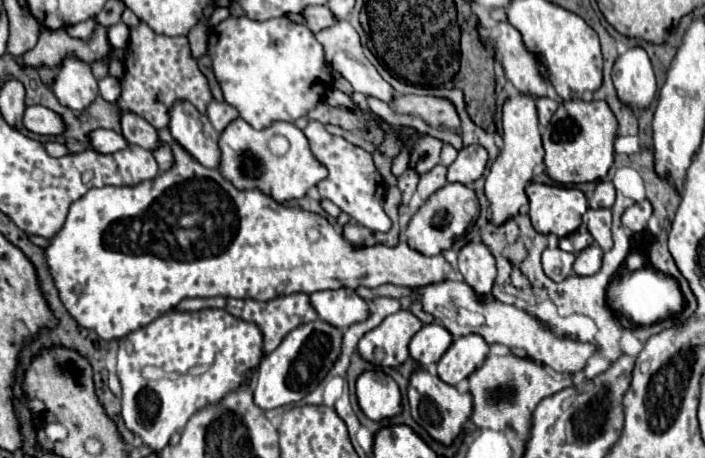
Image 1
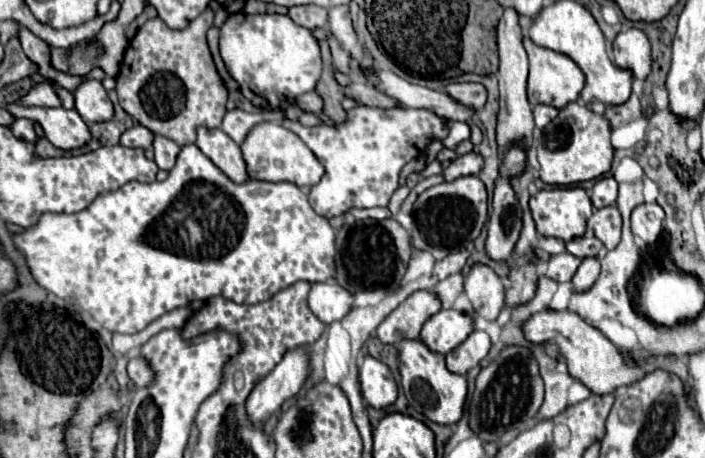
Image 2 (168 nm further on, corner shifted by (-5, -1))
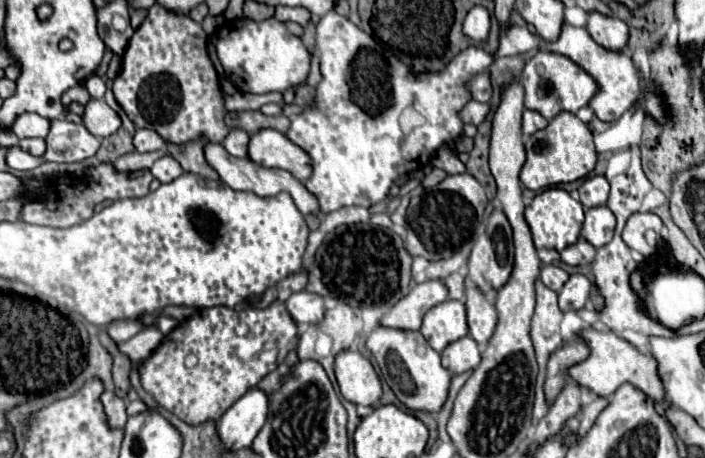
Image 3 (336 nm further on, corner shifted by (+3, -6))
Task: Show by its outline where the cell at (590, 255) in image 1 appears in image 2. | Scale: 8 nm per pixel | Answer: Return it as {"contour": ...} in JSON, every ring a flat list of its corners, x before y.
{"contour":[[588,258,588,260,582,260,582,264,578,266,574,278,572,278,572,288,576,292,586,292,592,288,592,284,596,282,600,274,600,264,596,258]]}

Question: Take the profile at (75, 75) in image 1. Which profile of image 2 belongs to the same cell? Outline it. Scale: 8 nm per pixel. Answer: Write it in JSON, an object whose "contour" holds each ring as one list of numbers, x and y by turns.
{"contour":[[86,80,82,82,76,92,76,110,84,118,84,122,106,122,114,116,114,106,104,90,104,86,98,80]]}

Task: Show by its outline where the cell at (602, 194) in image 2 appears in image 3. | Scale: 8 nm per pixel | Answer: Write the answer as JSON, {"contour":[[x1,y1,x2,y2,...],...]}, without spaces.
{"contour":[[590,177,582,183,582,187,578,189,580,193,580,203,584,207,598,207,598,205,606,205,608,199,608,191,610,185,606,181,606,177]]}

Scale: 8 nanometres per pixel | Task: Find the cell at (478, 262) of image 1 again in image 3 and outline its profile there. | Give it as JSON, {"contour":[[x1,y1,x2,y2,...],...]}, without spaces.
{"contour":[[466,287,466,315,470,337,476,343,486,343,496,327,496,307,494,301,480,293,476,287]]}

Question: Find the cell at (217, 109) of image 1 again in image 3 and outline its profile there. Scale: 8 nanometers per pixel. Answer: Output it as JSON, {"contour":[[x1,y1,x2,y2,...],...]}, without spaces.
{"contour":[[230,129,226,139,222,141,224,149,234,157,246,157,246,145,248,145,248,133,244,129]]}

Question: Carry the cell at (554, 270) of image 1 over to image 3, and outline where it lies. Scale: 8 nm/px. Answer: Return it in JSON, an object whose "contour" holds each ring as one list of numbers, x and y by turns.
{"contour":[[544,265,542,267,542,273,540,273,540,279,546,287,550,287,552,291,560,291,564,287,564,283,568,281,568,273,562,269,562,267,556,267,556,265]]}

